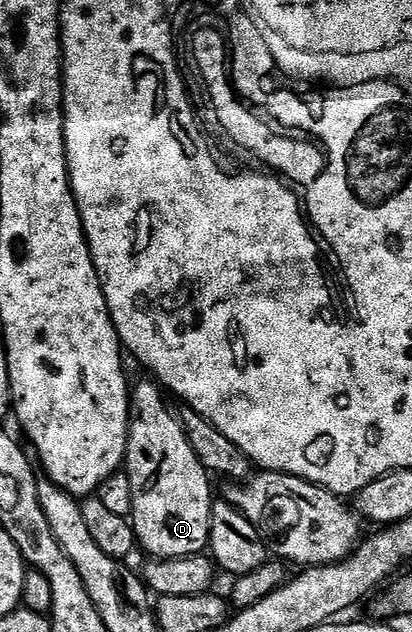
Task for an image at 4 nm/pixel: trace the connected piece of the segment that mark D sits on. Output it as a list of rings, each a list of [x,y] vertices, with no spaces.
[[[152,379],[149,380],[142,384],[134,383],[129,397],[129,445],[125,451],[123,468],[131,478],[133,533],[137,535],[140,547],[150,552],[150,557],[174,560],[184,556],[200,556],[208,549],[209,531],[213,521],[215,493],[209,485],[211,476],[199,462],[195,450],[191,450],[191,442],[187,442],[187,434],[180,419],[174,413],[173,416],[169,413],[169,404],[165,401],[166,393]]]

